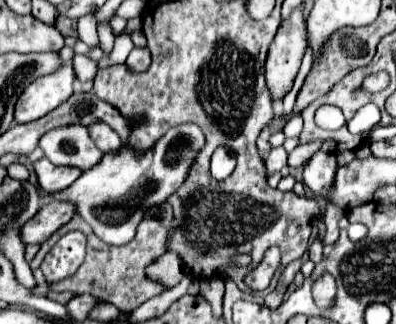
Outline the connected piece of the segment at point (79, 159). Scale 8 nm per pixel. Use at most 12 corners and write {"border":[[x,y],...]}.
{"border":[[85,126],[41,136],[39,148],[55,166],[87,170],[103,152]]}

